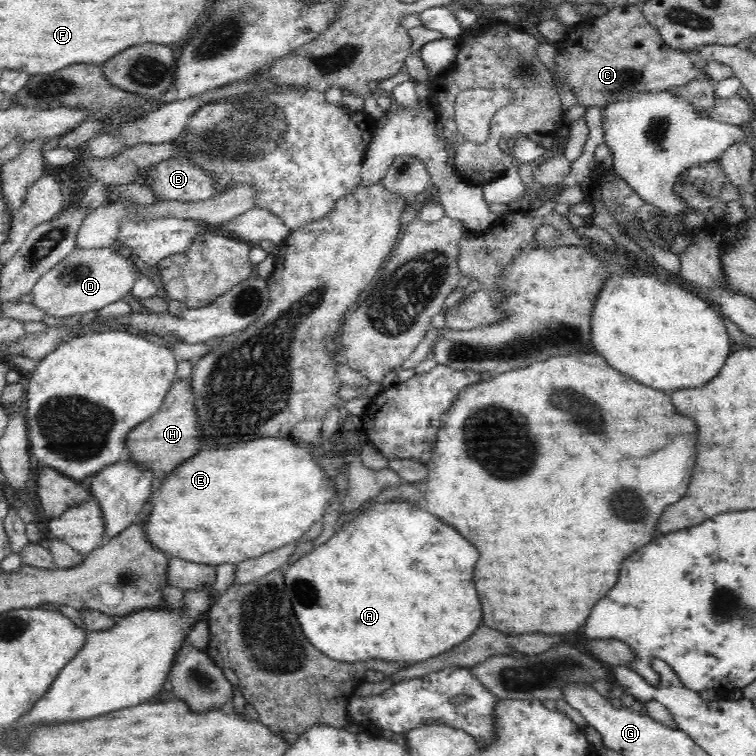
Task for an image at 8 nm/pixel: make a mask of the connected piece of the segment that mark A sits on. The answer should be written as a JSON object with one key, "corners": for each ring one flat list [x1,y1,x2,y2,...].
{"corners":[[391,499,382,504,372,504,362,508,362,514,354,520,345,524,345,528,338,531,336,536,331,538,310,552,306,552,298,561,292,565,287,565,284,572,286,585,285,598,292,604,292,610,295,611,298,622,303,633,308,637,314,648,322,651,326,656,339,660,340,662,364,662,366,660,387,660,394,664,410,664,424,662,432,656,444,654,452,650,458,644,472,636,476,629,482,624,482,606,478,600,478,592,474,588,474,566,478,562,478,550,464,540,452,526,448,526,437,516,428,512,423,503,412,504,405,499]]}

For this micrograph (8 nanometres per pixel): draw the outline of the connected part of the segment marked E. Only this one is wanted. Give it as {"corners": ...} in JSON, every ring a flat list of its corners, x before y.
{"corners":[[264,438,264,440,252,440,248,444,244,442,244,444,236,444,236,446,228,446,228,448,202,450,194,458,184,462,180,468,176,468,171,472,172,474,166,474,168,480,163,482,161,487,152,495,151,509,148,516,146,516,146,524,144,524,145,536,152,543,152,546,166,553,168,557,178,557,188,562,214,566,238,564,247,558,262,556,266,552,272,552,272,550,278,550,286,544,292,544,294,540,298,540,303,534,306,534,320,518,324,518,324,514,328,512,328,506,330,506,330,502,336,494,334,481,324,473,324,469,318,463,318,458,312,456,310,449,301,448,288,438]]}

